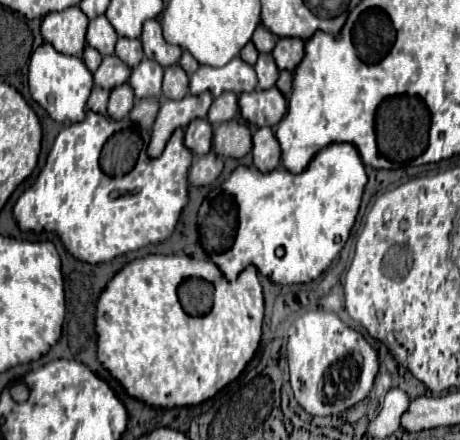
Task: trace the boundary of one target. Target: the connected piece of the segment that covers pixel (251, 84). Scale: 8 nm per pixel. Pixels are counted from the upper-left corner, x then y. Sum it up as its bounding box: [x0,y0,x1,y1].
[190,57,258,97]

